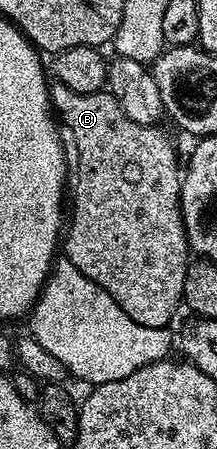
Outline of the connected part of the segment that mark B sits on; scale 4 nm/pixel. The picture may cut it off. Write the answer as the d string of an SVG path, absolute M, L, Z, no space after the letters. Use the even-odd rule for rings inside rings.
M54 83L51 88L51 107L59 121L61 142L65 145L67 192L71 197L71 204L73 200L73 225L70 228L68 225L67 235L63 240L64 255L83 275L91 278L91 282L95 282L103 290L107 290L107 294L111 294L111 298L115 298L115 302L119 302L119 310L123 310L123 314L127 314L127 318L139 322L139 326L169 328L172 325L173 315L177 312L177 307L180 309L183 304L183 282L191 263L191 249L181 213L181 181L183 176L179 168L177 172L177 152L173 149L172 142L165 137L164 127L131 122L131 118L127 118L127 114L123 114L121 103L118 102L117 97L110 94L108 90L79 94L67 86Z

